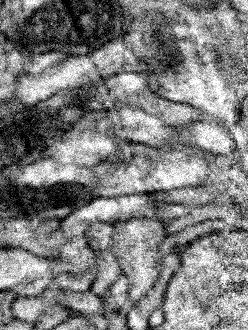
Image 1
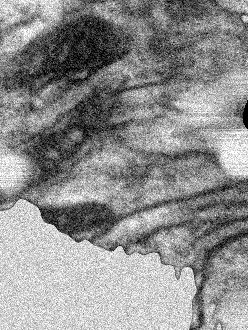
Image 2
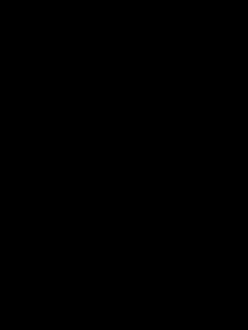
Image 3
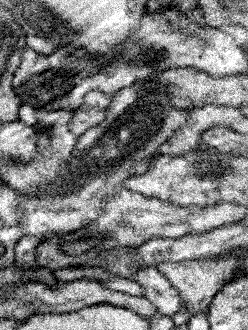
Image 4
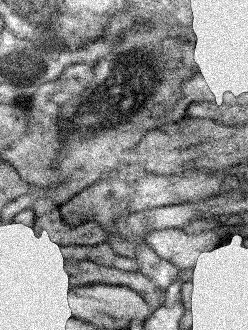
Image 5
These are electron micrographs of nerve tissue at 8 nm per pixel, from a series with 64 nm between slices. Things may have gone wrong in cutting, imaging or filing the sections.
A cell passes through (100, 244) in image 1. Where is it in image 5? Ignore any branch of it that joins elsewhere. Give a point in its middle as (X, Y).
(165, 274)

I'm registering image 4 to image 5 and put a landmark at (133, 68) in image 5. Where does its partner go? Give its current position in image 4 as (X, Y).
(152, 94)

